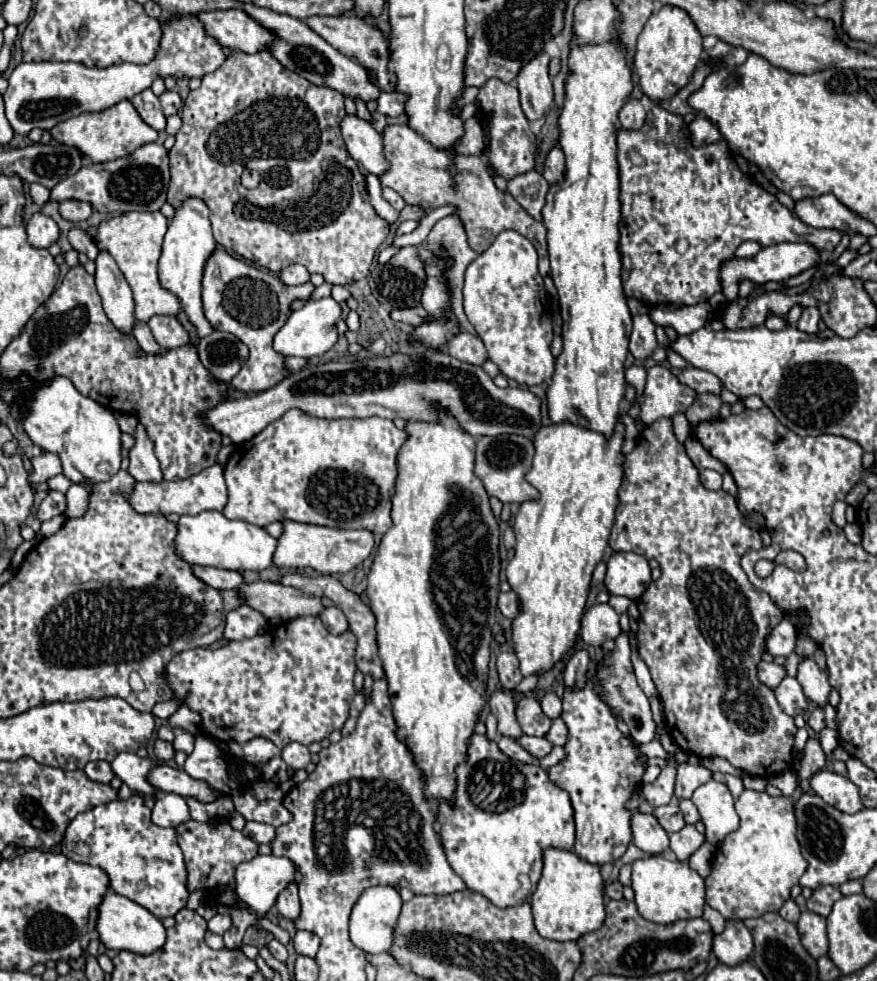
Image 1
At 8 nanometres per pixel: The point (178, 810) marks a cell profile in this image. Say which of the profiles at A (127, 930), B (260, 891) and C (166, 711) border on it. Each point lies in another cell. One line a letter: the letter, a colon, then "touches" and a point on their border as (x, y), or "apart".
A: apart
B: apart
C: apart

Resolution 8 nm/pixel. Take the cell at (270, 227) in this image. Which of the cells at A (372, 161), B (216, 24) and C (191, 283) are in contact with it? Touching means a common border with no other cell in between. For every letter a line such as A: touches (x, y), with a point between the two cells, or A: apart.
A: touches (346, 148)
B: touches (248, 52)
C: touches (209, 213)

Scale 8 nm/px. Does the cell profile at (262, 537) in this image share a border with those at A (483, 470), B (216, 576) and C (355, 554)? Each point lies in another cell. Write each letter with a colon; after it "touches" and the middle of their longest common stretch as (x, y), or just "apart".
A: apart
B: touches (217, 568)
C: touches (274, 552)

